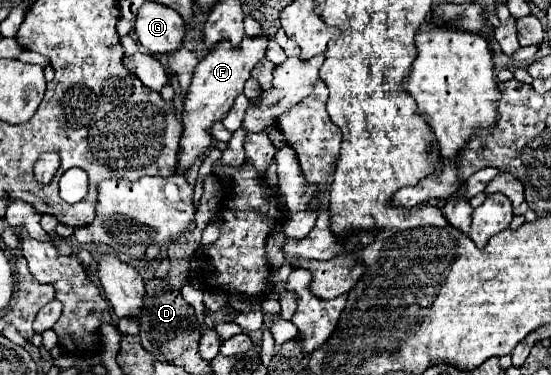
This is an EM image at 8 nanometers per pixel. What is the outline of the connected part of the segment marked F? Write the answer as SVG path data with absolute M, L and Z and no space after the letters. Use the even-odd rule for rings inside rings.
M269 34L259 36L243 36L243 42L239 48L231 46L229 40L221 40L215 44L205 58L199 60L199 64L193 70L193 80L189 86L189 94L185 96L183 104L183 138L181 138L181 150L179 150L179 168L187 170L211 144L211 132L209 128L213 122L221 120L227 110L233 106L233 100L243 92L243 84L249 80L251 70L259 60L265 58Z

